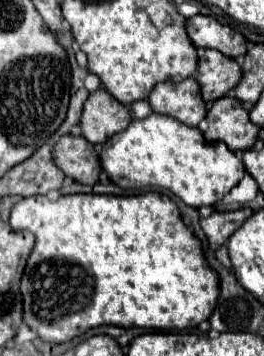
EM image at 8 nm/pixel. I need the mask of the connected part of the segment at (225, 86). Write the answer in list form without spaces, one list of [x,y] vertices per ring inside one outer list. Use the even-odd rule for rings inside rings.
[[[205,49],[205,53],[199,57],[199,65],[197,65],[197,75],[195,75],[197,83],[201,85],[201,97],[205,103],[209,101],[215,101],[223,95],[227,95],[241,79],[241,67],[235,59],[229,59],[225,57],[223,53],[215,51],[215,49]]]

